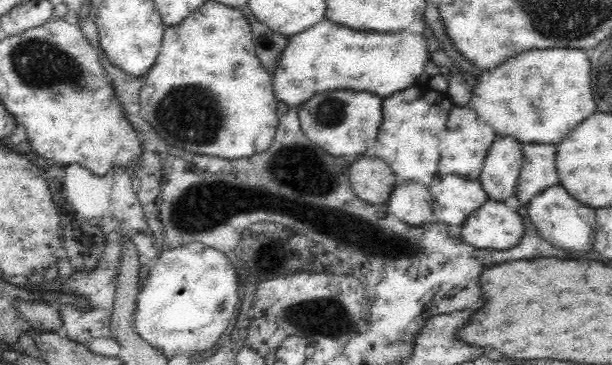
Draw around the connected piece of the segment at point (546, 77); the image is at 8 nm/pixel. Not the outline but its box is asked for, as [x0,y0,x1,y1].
[472,48,596,145]

